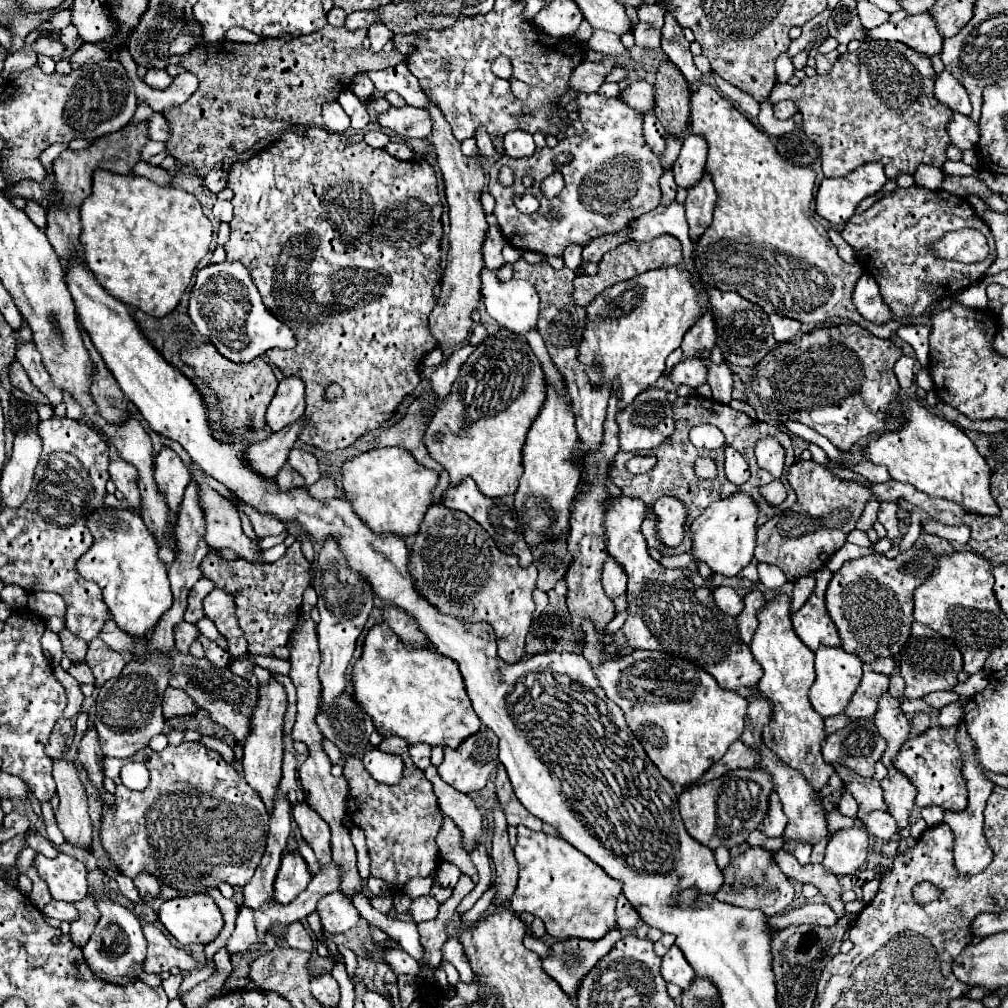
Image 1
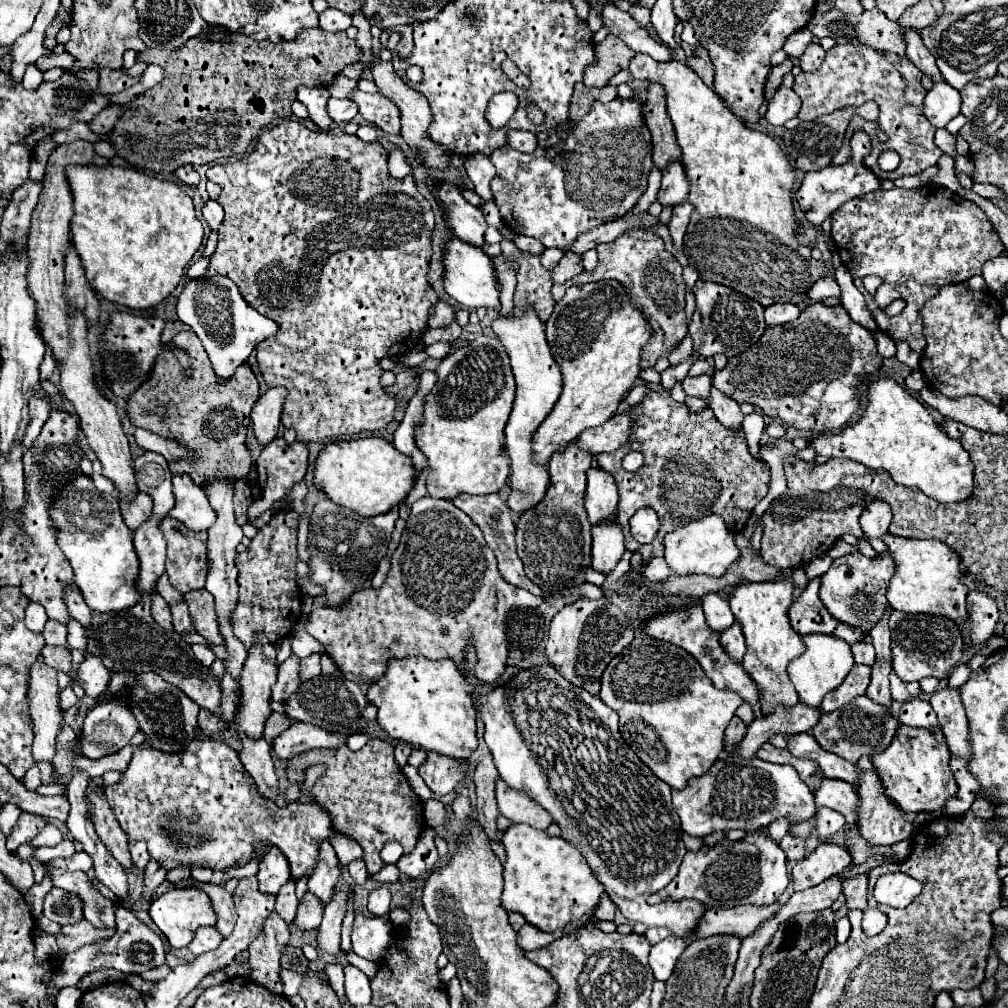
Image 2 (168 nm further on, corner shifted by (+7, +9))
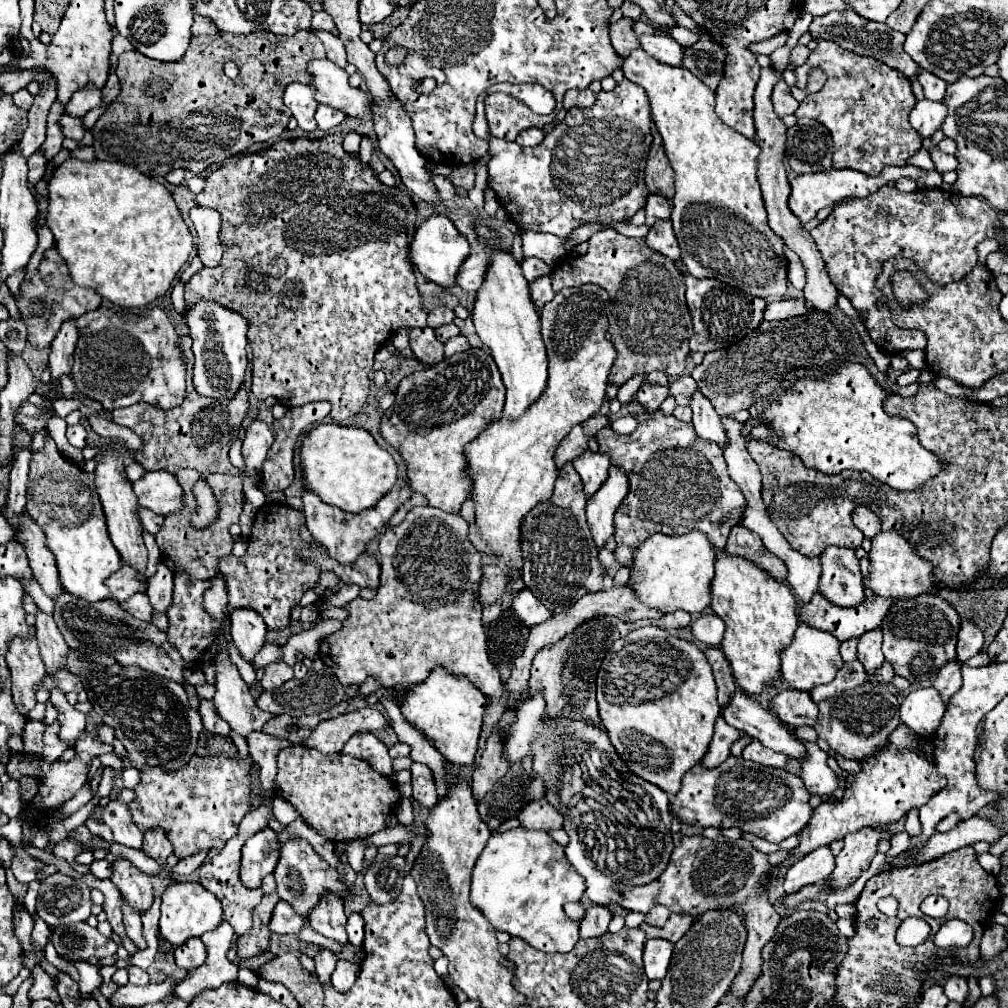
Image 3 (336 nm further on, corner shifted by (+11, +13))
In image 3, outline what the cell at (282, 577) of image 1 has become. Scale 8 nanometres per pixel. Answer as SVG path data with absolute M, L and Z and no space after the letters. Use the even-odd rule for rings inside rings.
M266 503L258 515L256 523L262 523L260 529L268 529L268 543L260 539L248 541L244 557L226 555L220 559L218 567L222 577L226 577L226 589L230 593L228 609L250 607L256 609L268 629L280 629L290 625L290 611L298 605L304 591L316 589L322 571L336 573L344 583L354 583L360 589L378 589L380 585L380 565L370 553L360 553L354 565L338 565L332 561L322 545L310 547L300 539L300 529L304 527L304 515L298 509L292 509L282 503Z

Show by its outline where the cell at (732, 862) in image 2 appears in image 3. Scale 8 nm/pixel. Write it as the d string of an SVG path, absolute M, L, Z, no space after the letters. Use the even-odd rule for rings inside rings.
M676 833L674 851L670 855L670 863L664 869L664 873L648 885L640 885L634 889L618 889L618 893L622 893L622 909L636 911L642 915L650 913L654 905L664 905L672 913L680 913L680 915L700 915L710 909L724 909L724 907L738 911L744 917L748 939L742 951L742 967L736 979L732 981L730 993L738 1001L744 1001L744 997L748 995L760 973L762 947L774 937L776 927L780 923L780 915L774 911L774 907L768 901L768 889L766 889L766 883L770 879L768 871L770 871L770 863L766 855L756 851L744 839L706 841L692 855L692 837Z

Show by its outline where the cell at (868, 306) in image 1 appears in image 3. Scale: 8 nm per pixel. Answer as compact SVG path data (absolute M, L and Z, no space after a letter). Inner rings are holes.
M786 249L784 257L786 257L786 261L788 261L788 281L790 281L796 289L802 289L802 287L804 287L804 269L802 269L802 263L800 263L798 255L792 253L790 249Z

